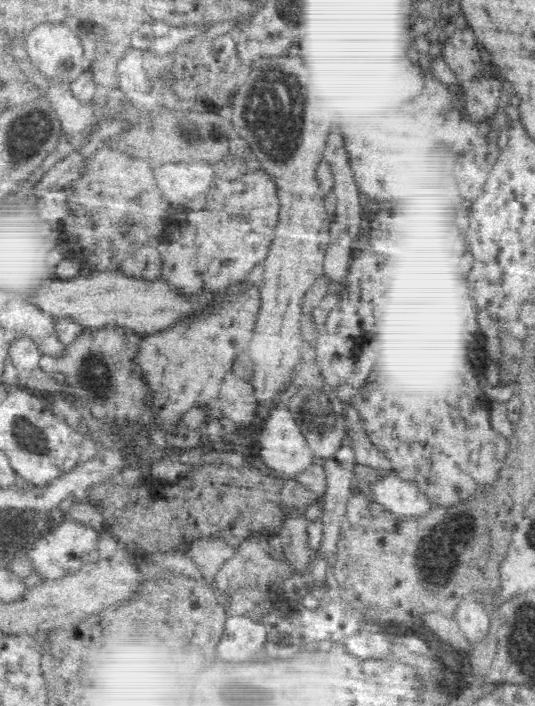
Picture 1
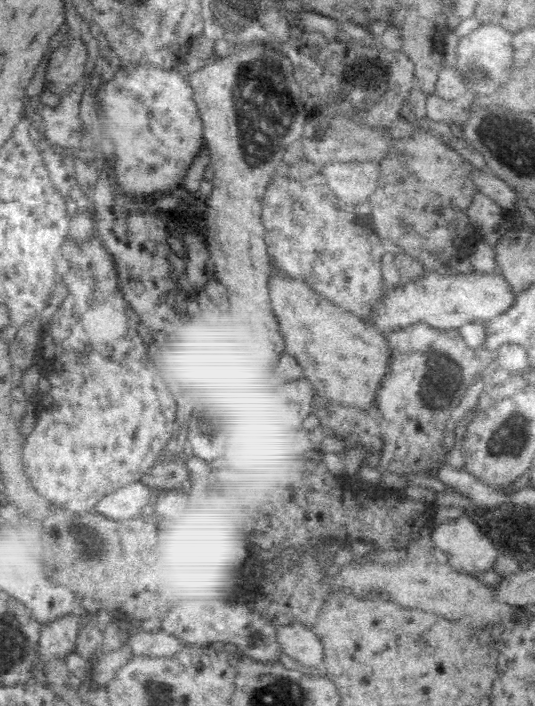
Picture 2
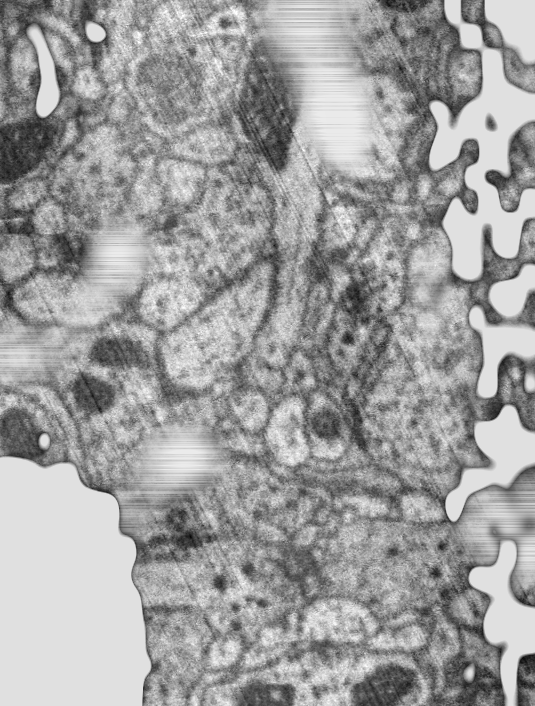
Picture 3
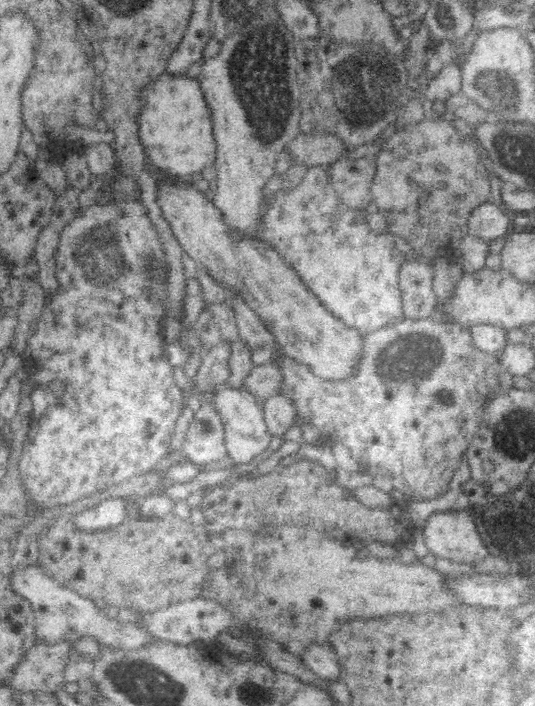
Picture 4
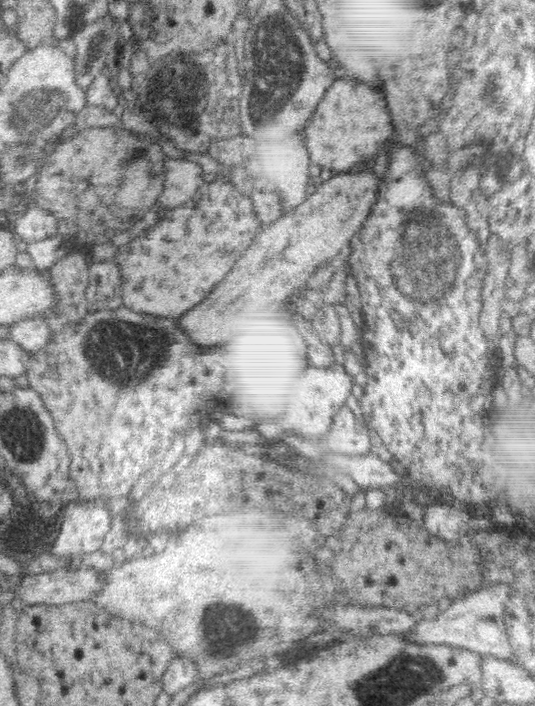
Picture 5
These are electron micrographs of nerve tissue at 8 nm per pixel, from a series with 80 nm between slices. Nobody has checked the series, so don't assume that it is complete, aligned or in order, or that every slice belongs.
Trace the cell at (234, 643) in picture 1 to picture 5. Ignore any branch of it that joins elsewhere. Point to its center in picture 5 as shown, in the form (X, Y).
(182, 672)

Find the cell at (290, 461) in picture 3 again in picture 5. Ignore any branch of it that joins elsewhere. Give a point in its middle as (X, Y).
(320, 390)

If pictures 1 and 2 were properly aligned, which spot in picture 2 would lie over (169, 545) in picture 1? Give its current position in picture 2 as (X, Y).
(365, 545)

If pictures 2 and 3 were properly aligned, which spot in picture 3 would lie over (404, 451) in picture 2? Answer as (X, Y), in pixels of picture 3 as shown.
(130, 451)

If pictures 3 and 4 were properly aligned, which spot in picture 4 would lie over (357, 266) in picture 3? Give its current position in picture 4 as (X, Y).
(177, 266)

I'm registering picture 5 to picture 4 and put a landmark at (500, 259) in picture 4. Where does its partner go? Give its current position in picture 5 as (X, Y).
(20, 255)

